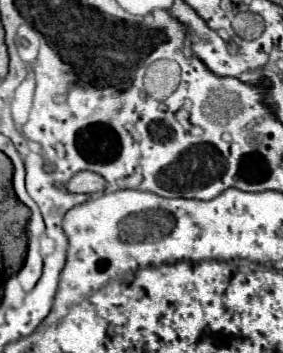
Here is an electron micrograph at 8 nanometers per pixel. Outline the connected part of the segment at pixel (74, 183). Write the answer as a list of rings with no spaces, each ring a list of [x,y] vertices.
[[[80,171],[80,173],[76,173],[68,181],[68,185],[66,185],[68,193],[88,193],[88,195],[100,193],[100,191],[104,191],[104,187],[106,187],[106,181],[100,175],[92,173],[92,171]]]

